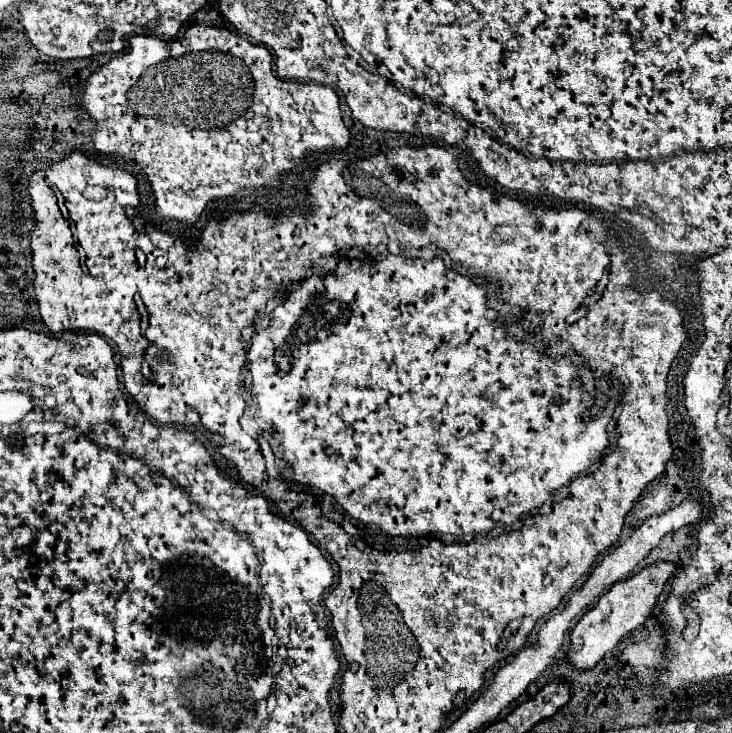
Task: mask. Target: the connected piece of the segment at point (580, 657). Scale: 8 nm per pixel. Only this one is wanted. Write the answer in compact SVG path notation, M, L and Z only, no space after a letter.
M657 562L657 564L643 568L635 576L613 584L609 588L609 592L605 592L599 598L599 602L591 610L587 610L581 616L581 620L577 622L577 626L571 630L571 644L569 644L569 652L567 652L567 662L575 670L581 670L581 672L595 668L603 660L603 656L607 652L611 652L615 648L615 644L627 632L631 632L633 628L637 628L639 624L643 624L649 618L649 614L657 602L657 596L663 592L663 586L665 586L667 578L671 576L673 568L675 566L671 562Z

